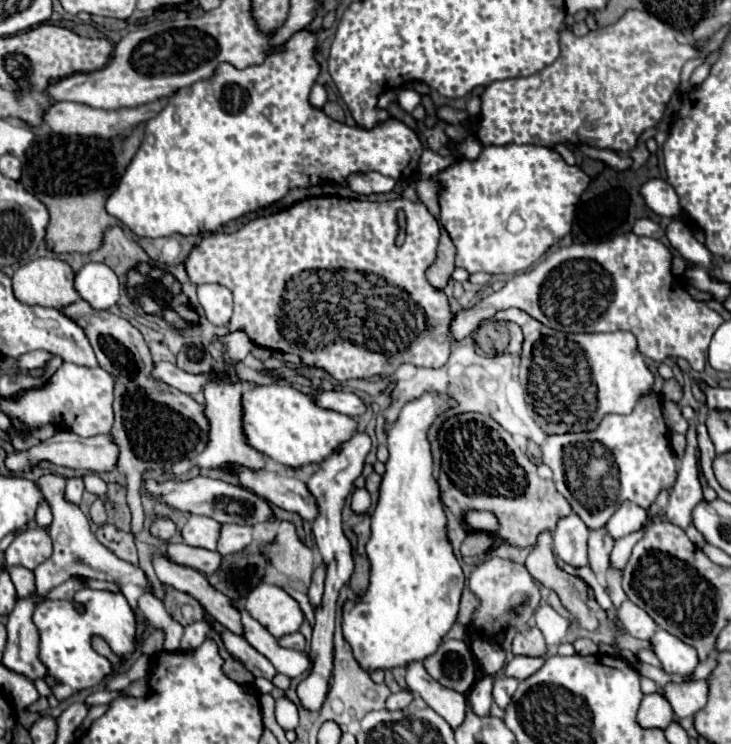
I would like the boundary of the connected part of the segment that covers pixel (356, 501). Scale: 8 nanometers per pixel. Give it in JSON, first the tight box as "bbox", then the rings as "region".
{"bbox":[352,488,370,514],"region":[[[366,488],[352,492],[352,512],[354,514],[368,514],[370,510],[370,494]]]}

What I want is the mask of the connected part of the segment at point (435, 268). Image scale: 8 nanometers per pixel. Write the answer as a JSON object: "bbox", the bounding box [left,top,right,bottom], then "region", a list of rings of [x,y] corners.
{"bbox":[426,242,456,290],"region":[[[440,242],[438,244],[438,258],[426,272],[426,278],[434,288],[438,288],[438,290],[446,288],[454,268],[456,268],[454,256],[456,256],[456,248],[452,242]]]}

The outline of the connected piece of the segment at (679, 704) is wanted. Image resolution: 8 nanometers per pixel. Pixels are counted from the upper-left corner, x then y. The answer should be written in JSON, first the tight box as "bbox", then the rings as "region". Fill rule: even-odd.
{"bbox":[666,680,708,716],"region":[[[708,680],[666,684],[666,700],[670,702],[676,716],[694,716],[708,700]]]}

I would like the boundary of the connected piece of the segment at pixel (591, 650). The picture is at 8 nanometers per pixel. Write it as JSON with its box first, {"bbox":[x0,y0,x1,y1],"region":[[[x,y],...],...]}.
{"bbox":[574,638,598,656],"region":[[[588,638],[576,640],[576,642],[574,642],[574,648],[576,648],[576,652],[578,652],[580,656],[588,656],[588,654],[596,654],[596,652],[598,652],[598,644],[592,642],[592,640],[588,640]]]}

